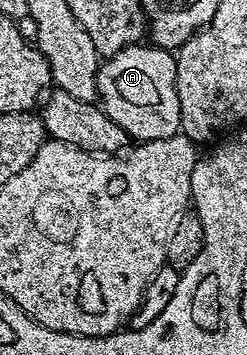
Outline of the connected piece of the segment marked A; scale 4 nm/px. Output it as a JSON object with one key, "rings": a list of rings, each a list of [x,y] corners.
{"rings":[[[135,44],[133,46],[125,46],[120,52],[109,55],[98,68],[98,95],[100,97],[100,105],[102,109],[106,111],[106,115],[116,124],[120,124],[120,128],[124,128],[126,134],[131,139],[138,138],[134,140],[137,140],[139,143],[160,140],[161,138],[172,138],[181,131],[182,108],[180,106],[180,96],[178,95],[178,63],[175,55],[169,50],[162,49],[161,46],[155,46],[153,44]]]}

